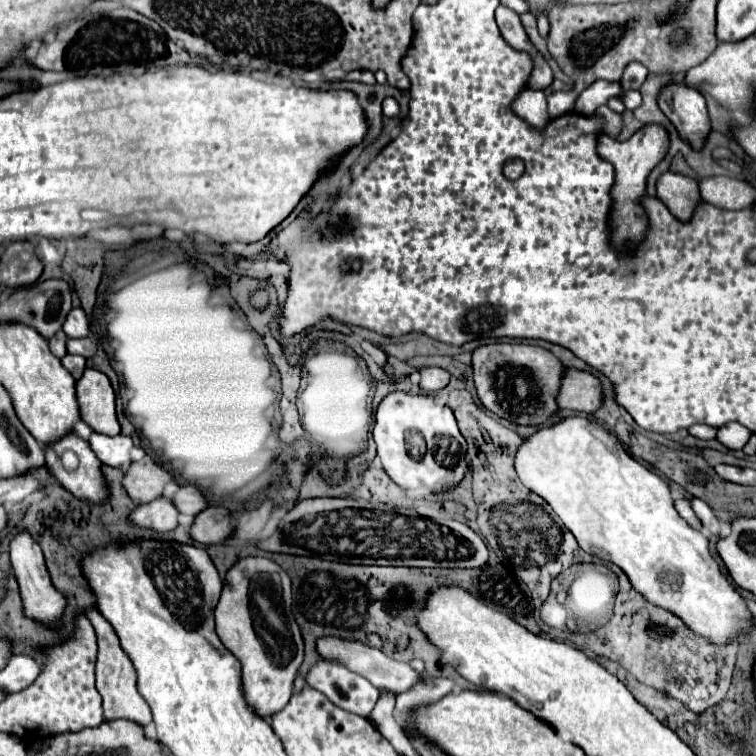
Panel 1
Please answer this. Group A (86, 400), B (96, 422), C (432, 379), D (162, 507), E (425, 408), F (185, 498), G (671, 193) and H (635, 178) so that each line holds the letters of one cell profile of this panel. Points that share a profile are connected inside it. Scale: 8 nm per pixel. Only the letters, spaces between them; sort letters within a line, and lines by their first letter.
A B
C
D
E
F
G
H

